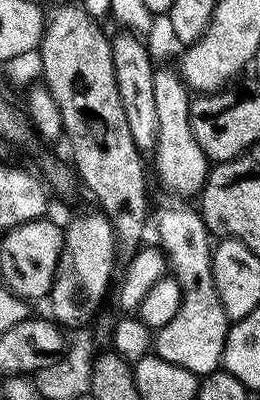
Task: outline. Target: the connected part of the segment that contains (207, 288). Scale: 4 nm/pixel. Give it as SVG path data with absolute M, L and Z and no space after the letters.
M182 203L186 204L168 204L154 216L154 224L156 220L156 228L160 231L158 244L167 255L176 281L182 286L182 306L178 306L178 314L155 333L154 352L166 362L190 370L195 376L209 376L221 367L230 321L215 288L212 273L214 244L208 228L193 205L191 208L190 203Z

